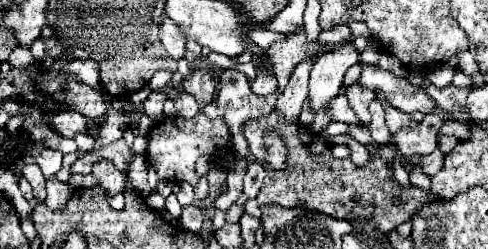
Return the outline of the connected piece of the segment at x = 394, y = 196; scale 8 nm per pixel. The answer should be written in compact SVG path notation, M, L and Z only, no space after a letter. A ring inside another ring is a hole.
M278 111L264 115L262 119L250 119L244 127L244 137L248 139L250 153L260 161L266 169L264 185L258 193L260 205L264 203L278 203L288 209L308 209L320 211L334 219L344 219L348 213L354 213L356 219L362 223L366 219L374 219L382 231L390 233L400 223L412 219L412 215L428 203L442 201L440 195L420 189L416 185L402 187L398 181L390 177L390 167L384 157L378 153L370 153L364 165L354 165L350 159L336 159L332 155L332 147L322 135L314 133L310 127L302 125L300 121L284 119ZM266 129L276 129L288 145L288 169L274 171L264 163L266 149L264 149L264 133Z

